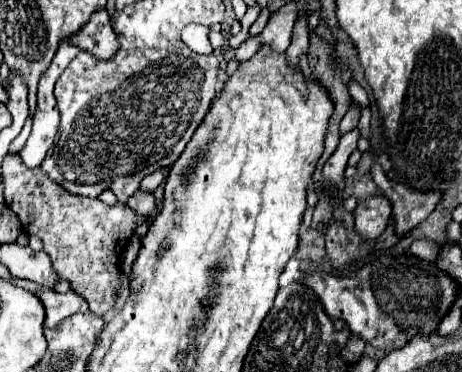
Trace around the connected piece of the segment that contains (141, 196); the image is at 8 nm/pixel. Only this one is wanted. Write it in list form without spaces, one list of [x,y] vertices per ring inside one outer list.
[[[137,190],[137,192],[127,200],[127,206],[131,206],[131,210],[135,210],[137,214],[151,216],[151,214],[155,212],[155,198],[153,198],[153,194],[147,194],[147,192]]]

